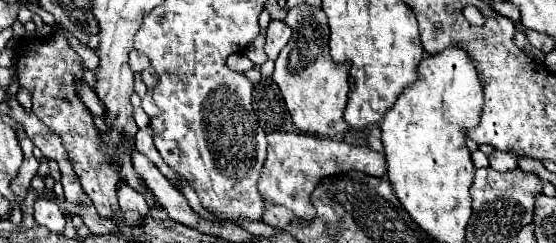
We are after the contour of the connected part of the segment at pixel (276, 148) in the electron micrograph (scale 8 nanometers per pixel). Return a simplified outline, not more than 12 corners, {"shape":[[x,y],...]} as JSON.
{"shape":[[267,134],[259,178],[267,204],[315,218],[309,194],[321,178],[387,174],[369,146]]}

